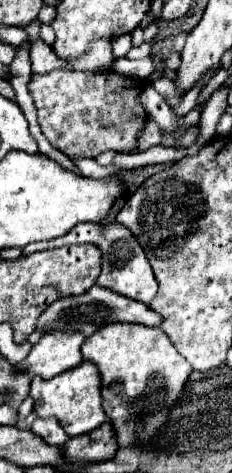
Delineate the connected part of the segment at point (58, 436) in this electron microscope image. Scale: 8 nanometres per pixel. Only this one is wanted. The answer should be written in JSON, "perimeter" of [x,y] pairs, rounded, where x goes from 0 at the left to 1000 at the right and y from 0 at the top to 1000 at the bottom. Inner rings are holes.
{"perimeter":[[[159,884],[134,901],[134,913],[177,922],[194,930],[194,939],[228,939],[228,947],[272,947],[280,934],[297,930],[297,922],[272,913],[272,905],[246,896],[246,888],[177,888]]]}

